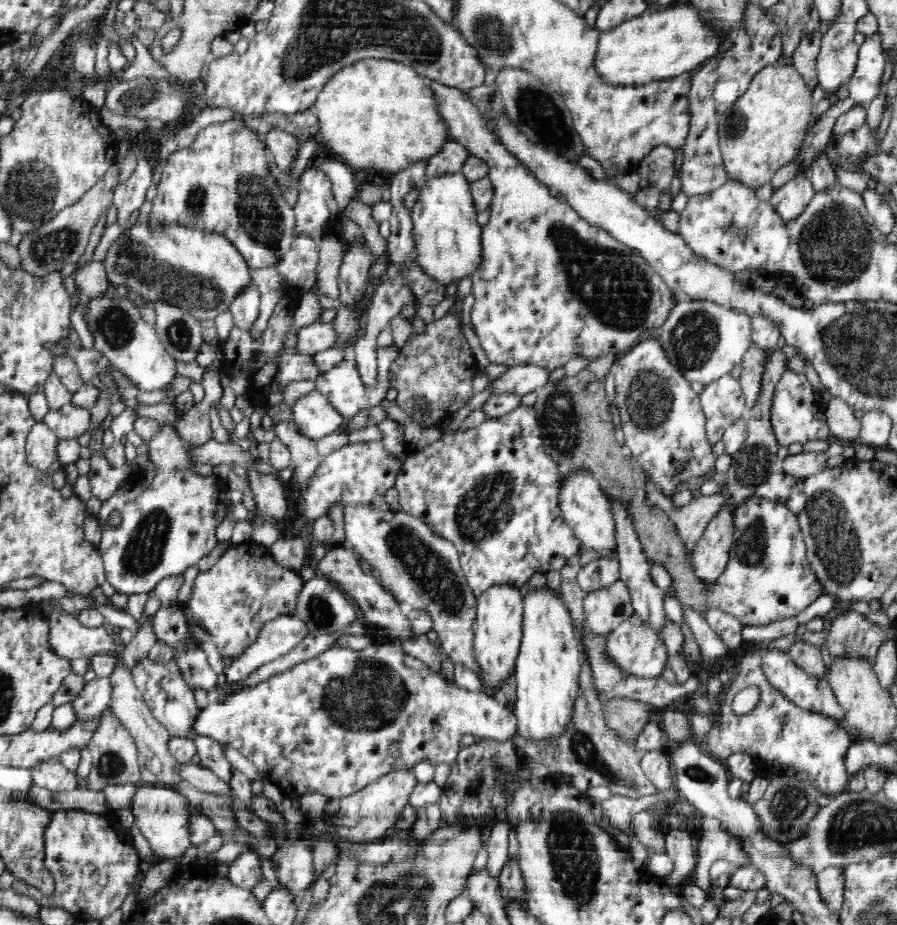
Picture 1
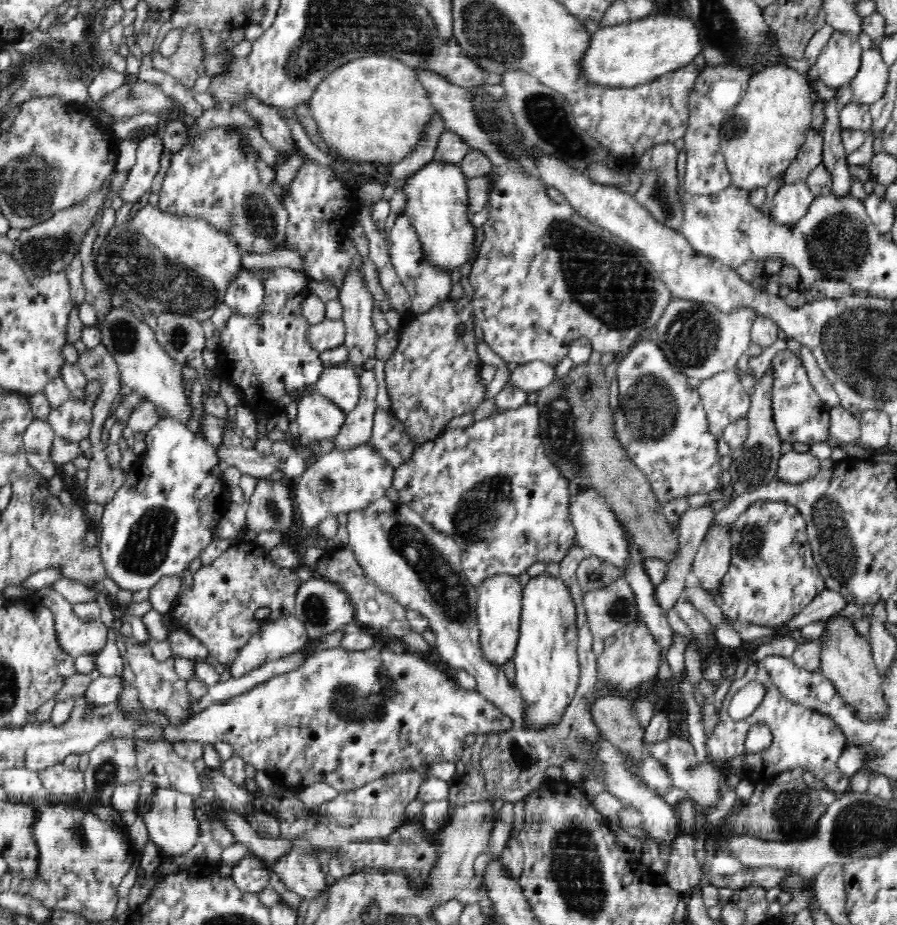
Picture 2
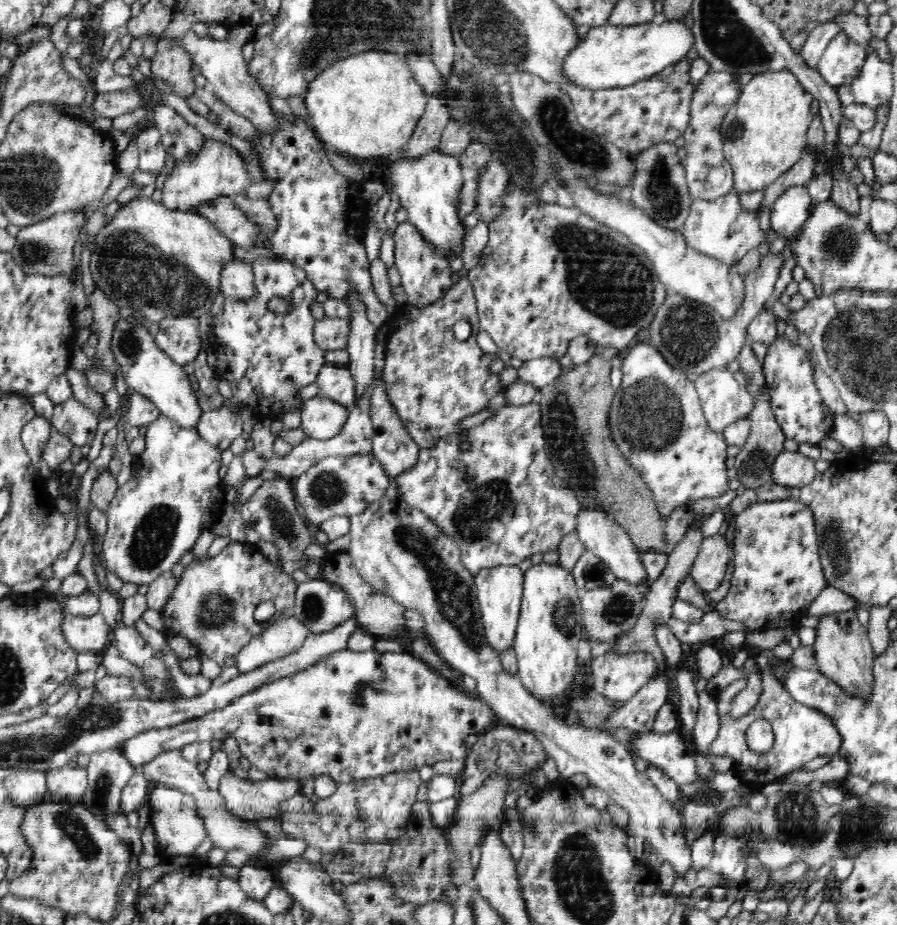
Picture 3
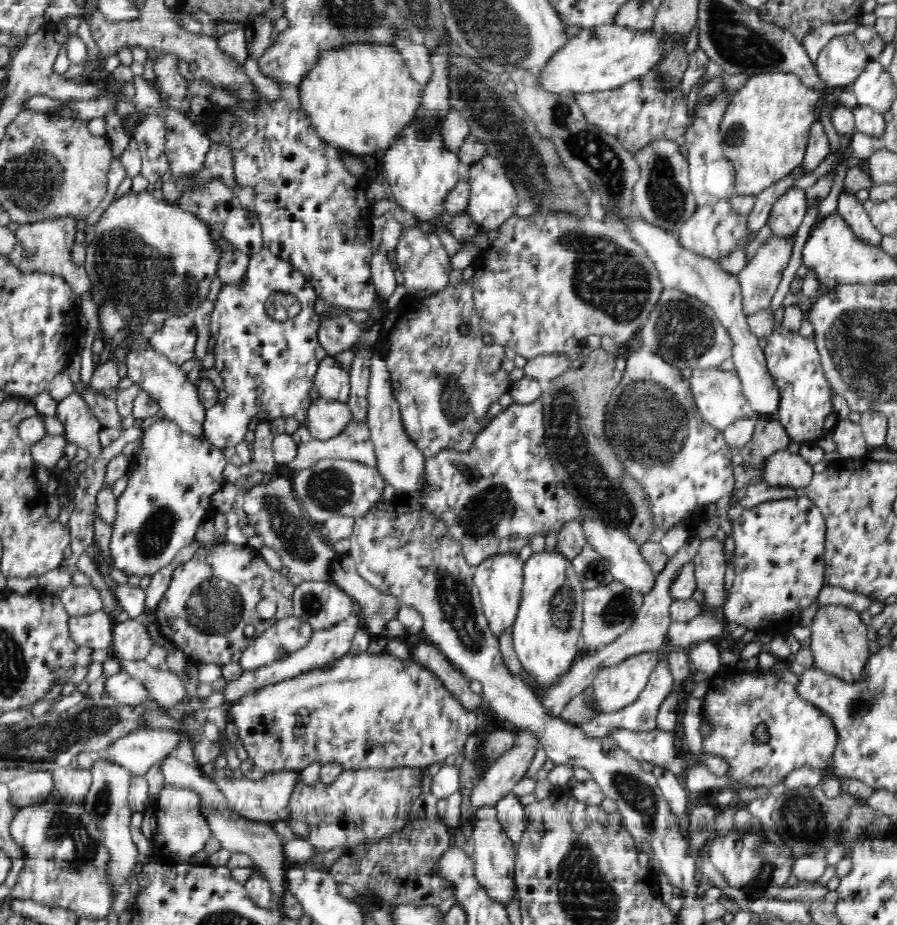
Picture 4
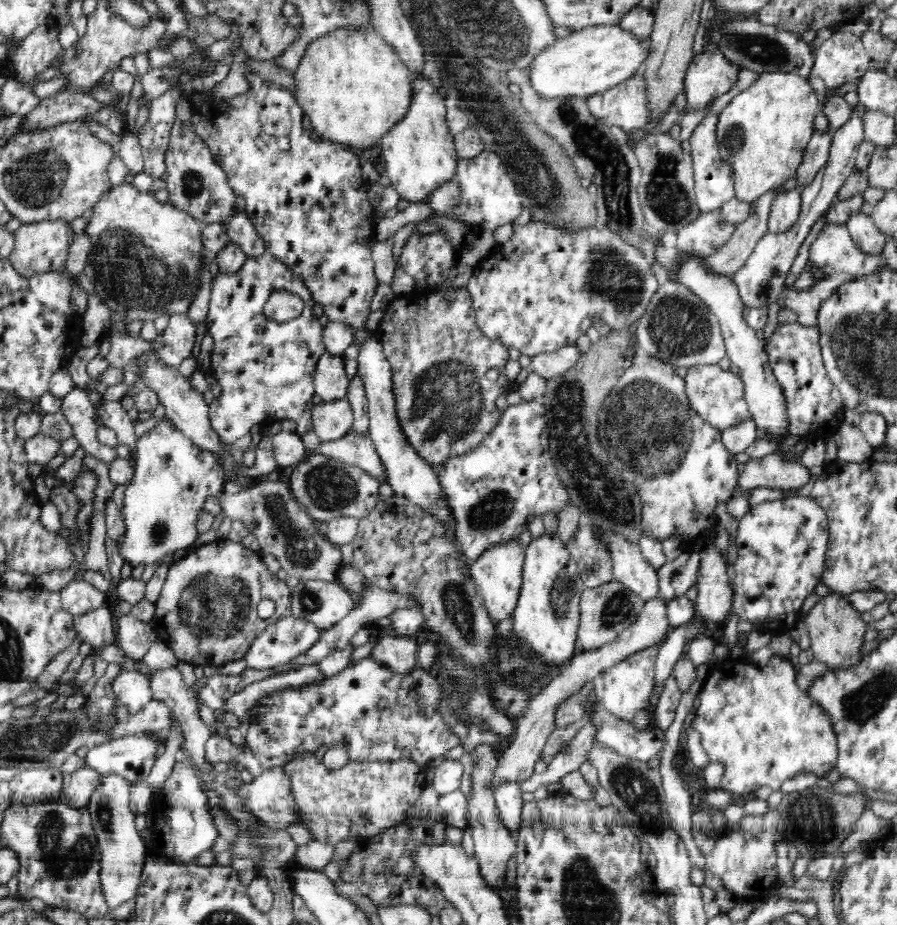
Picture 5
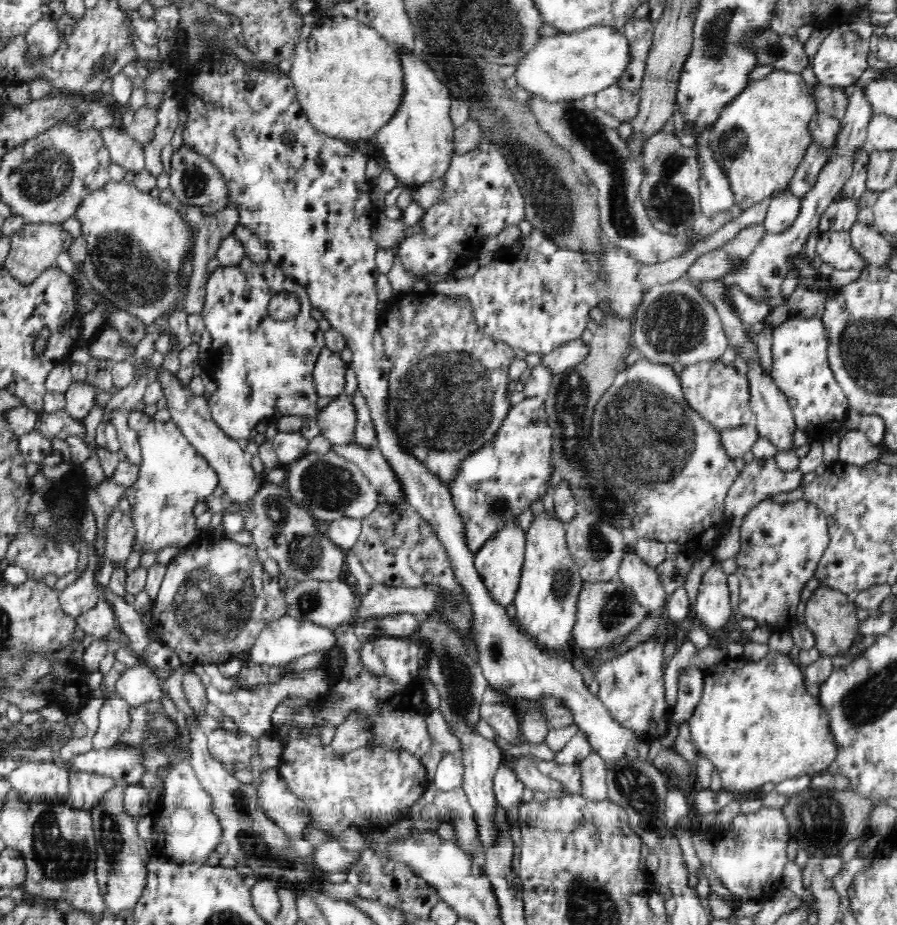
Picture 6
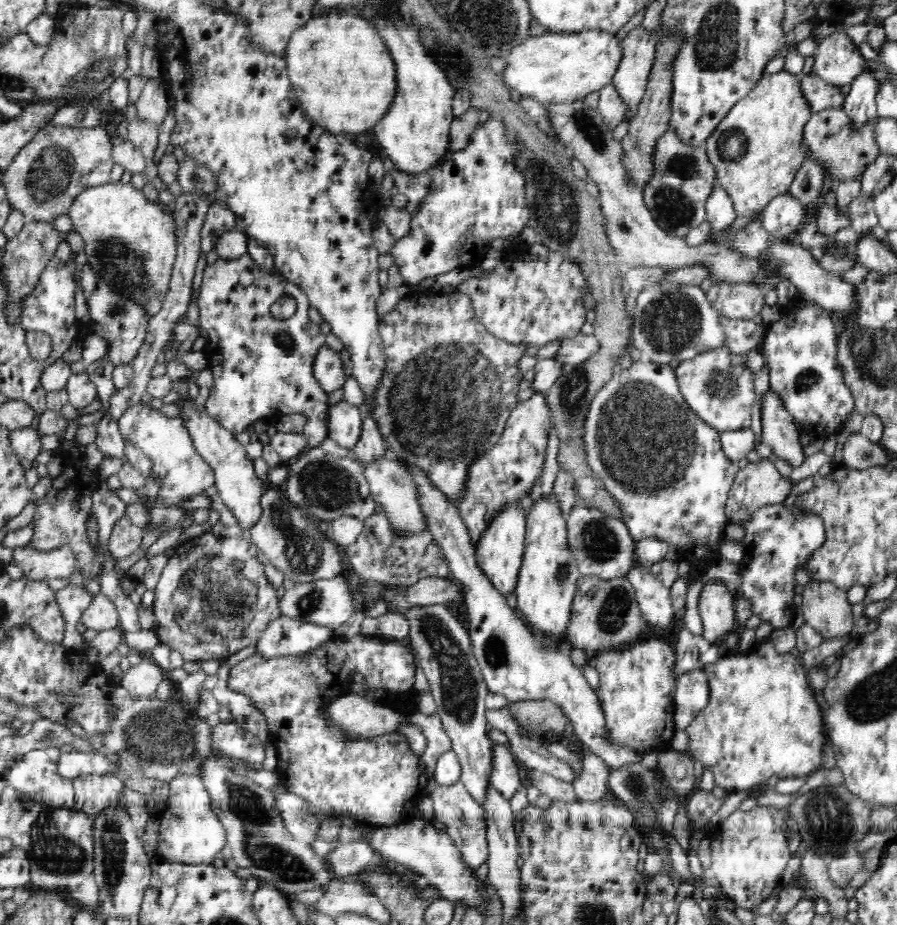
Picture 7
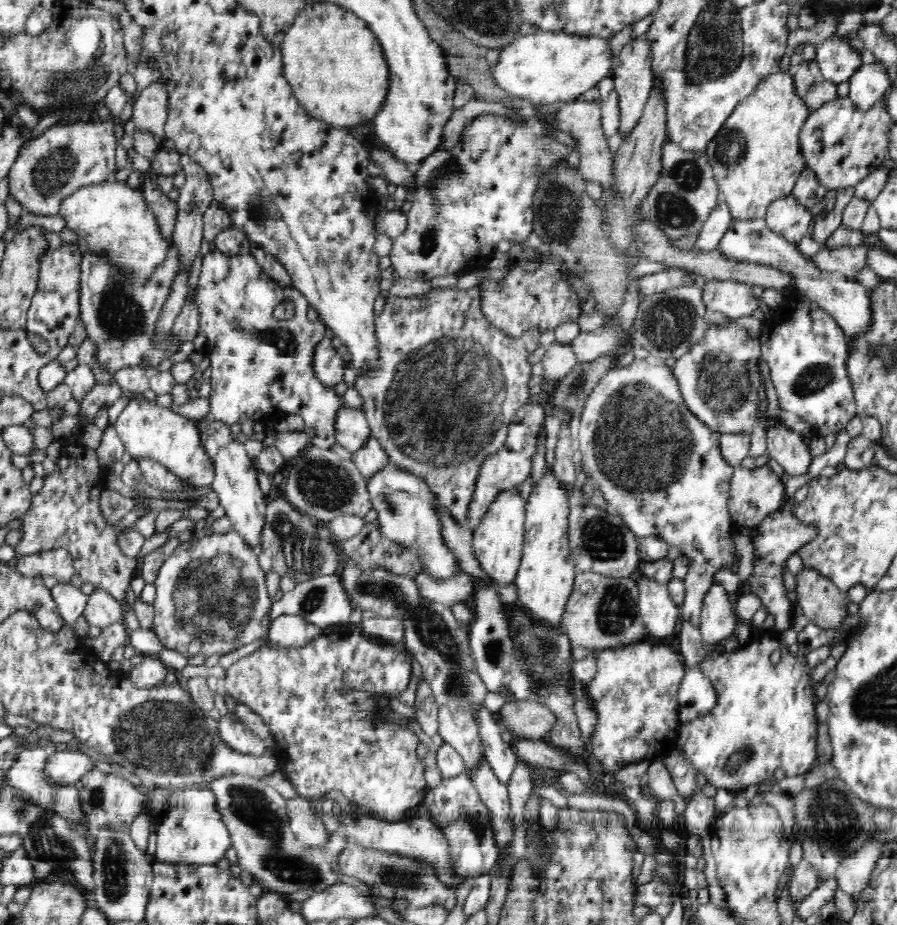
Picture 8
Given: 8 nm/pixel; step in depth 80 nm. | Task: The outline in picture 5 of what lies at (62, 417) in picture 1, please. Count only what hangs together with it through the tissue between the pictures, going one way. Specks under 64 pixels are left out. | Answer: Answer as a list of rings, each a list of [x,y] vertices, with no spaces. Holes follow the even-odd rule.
[[[74,387],[61,398],[61,410],[72,427],[73,437],[90,456],[102,460],[106,465],[117,457],[116,448],[102,444],[97,437],[99,423],[94,419],[94,405],[85,389]]]

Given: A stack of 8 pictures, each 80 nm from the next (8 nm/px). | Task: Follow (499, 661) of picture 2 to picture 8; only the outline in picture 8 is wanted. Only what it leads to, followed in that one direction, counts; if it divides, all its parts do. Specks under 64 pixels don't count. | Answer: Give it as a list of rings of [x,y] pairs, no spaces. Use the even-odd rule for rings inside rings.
[[[508,488],[500,492],[472,534],[471,543],[475,557],[484,572],[500,586],[508,586],[515,582],[521,563],[525,538],[525,506],[526,502],[518,488]]]

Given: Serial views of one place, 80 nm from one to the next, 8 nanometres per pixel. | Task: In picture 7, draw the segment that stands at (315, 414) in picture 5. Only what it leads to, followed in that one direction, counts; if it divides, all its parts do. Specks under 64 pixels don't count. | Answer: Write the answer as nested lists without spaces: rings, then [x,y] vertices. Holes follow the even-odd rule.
[[[344,400],[339,401],[329,408],[327,437],[352,452],[361,437],[362,423],[362,408]]]

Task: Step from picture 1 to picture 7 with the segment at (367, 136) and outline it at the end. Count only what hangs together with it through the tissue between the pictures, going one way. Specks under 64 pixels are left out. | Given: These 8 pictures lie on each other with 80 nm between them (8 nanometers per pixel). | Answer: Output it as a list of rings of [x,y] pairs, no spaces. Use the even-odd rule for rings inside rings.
[[[326,10],[326,14],[322,15],[320,12],[316,16],[310,18],[309,22],[304,27],[299,27],[291,35],[290,43],[287,47],[287,58],[285,59],[287,65],[287,74],[294,87],[295,95],[298,97],[301,107],[305,110],[305,113],[313,120],[314,123],[322,127],[323,130],[329,131],[334,135],[348,135],[349,137],[356,137],[359,134],[366,133],[369,130],[373,130],[378,124],[379,119],[386,114],[390,104],[394,102],[395,94],[395,63],[391,59],[389,50],[380,34],[375,28],[366,20],[354,17],[346,13],[344,10]]]

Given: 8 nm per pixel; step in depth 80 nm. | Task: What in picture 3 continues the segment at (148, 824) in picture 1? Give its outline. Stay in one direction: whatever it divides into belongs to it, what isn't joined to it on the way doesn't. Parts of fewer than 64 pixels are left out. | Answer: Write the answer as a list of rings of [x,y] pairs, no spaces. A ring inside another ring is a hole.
[[[154,786],[149,790],[149,820],[154,827],[158,852],[163,859],[186,856],[200,845],[207,835],[201,812],[197,810],[199,799],[190,793],[164,786]]]

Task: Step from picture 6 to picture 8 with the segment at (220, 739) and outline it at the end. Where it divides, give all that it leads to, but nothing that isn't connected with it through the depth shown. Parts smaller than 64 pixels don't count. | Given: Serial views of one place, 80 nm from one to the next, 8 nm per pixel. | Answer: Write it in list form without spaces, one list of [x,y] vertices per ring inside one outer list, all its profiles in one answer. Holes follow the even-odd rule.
[[[232,714],[220,717],[218,730],[222,742],[225,742],[226,746],[234,748],[234,751],[259,757],[270,750],[265,742],[257,734],[254,734],[253,730],[246,728]]]

